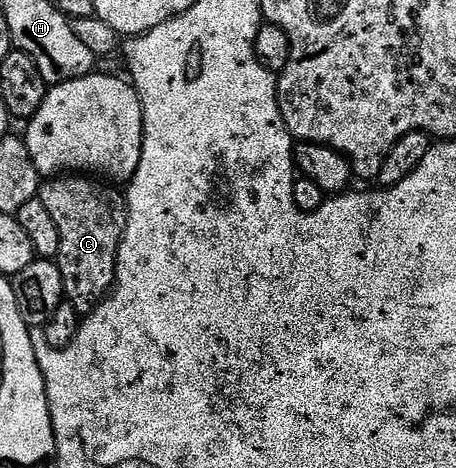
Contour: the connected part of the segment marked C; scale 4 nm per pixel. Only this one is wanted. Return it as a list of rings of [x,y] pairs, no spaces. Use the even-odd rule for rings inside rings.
[[[63,175],[48,181],[40,188],[38,200],[57,223],[57,264],[63,276],[63,291],[66,300],[86,315],[110,294],[115,284],[115,256],[127,227],[127,202],[124,194],[115,190],[118,188],[87,175]]]

